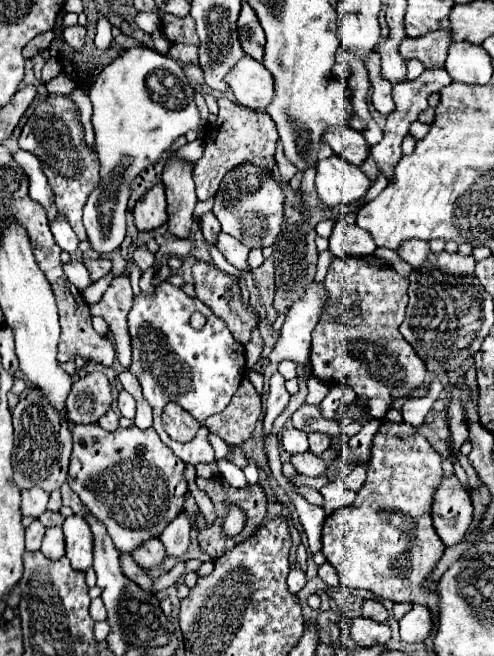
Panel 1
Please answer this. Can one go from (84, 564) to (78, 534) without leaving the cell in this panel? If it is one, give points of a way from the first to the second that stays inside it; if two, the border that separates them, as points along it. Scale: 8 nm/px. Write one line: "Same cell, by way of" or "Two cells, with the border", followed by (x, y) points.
Same cell, by way of (80, 555)

